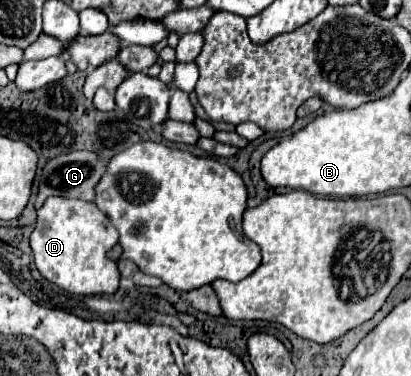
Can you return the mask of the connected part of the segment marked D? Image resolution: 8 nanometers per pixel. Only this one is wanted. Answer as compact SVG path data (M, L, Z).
M49 198L37 210L37 222L31 234L31 248L35 266L45 280L71 294L95 296L113 294L119 288L117 262L107 258L107 252L117 244L117 240L119 232L93 202Z

